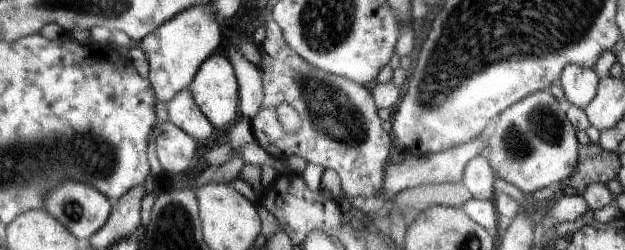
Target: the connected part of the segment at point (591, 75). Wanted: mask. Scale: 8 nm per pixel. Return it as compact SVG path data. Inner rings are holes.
M576 64L566 65L559 77L565 98L572 106L581 110L586 109L596 97L599 78L594 69L583 68Z

